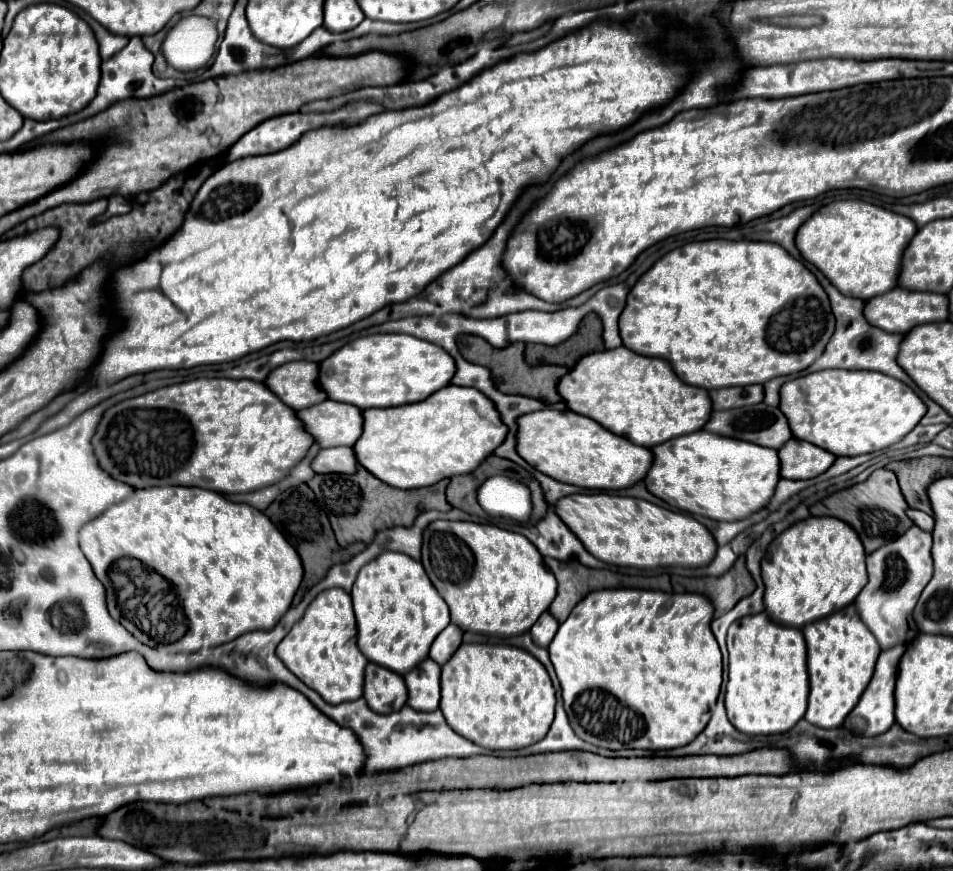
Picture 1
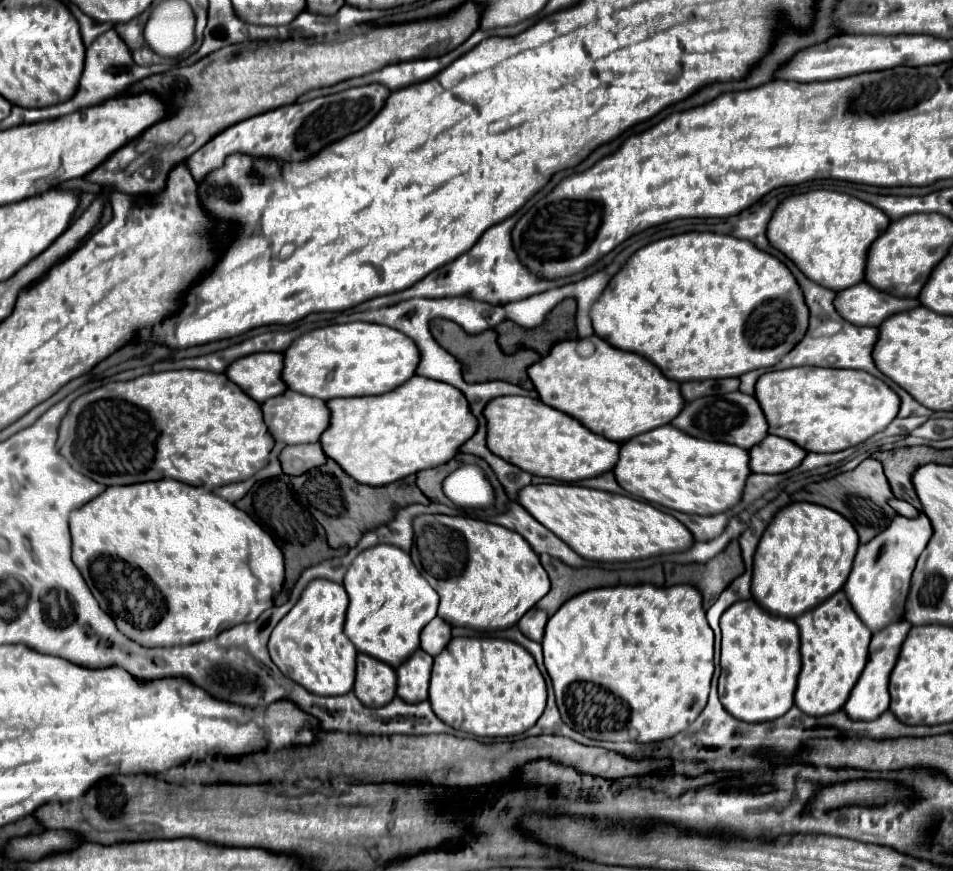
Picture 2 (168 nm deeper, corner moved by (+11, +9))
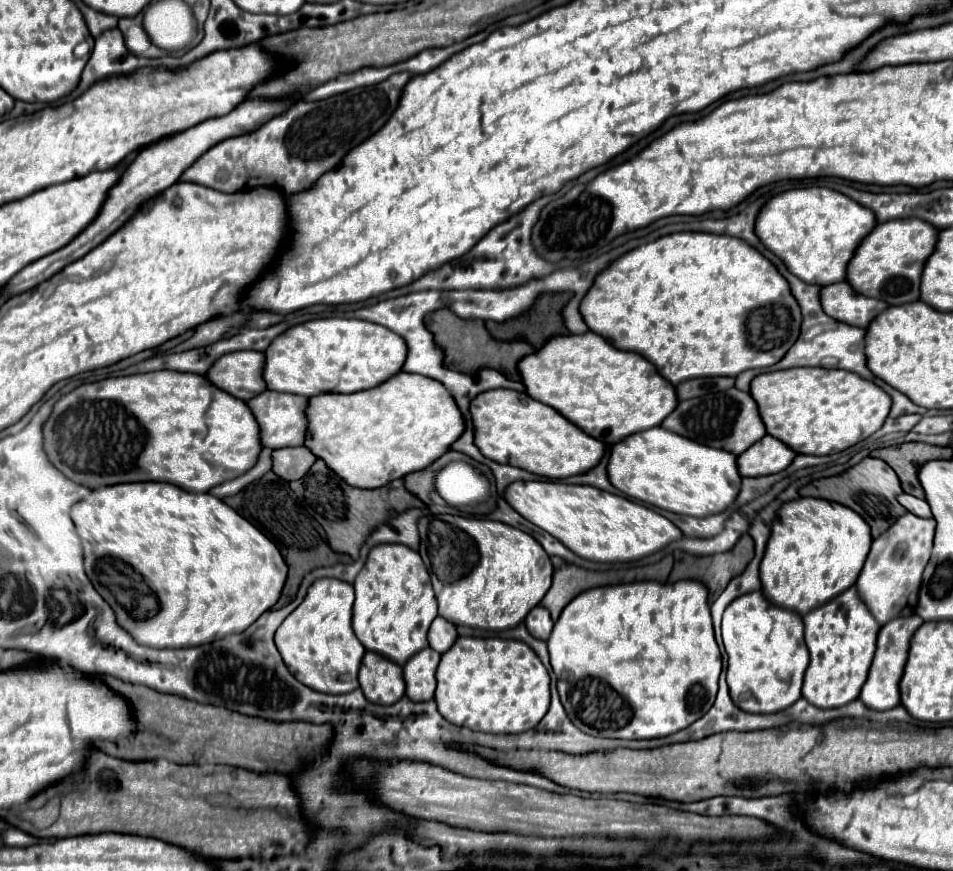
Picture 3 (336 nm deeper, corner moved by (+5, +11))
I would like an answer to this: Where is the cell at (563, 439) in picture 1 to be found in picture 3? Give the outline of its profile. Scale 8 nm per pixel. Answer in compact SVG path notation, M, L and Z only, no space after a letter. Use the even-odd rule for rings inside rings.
M507 388L487 390L471 400L471 420L475 428L475 444L481 454L493 462L507 462L533 474L547 478L567 478L591 470L603 456L603 444L547 404L533 400L525 392Z

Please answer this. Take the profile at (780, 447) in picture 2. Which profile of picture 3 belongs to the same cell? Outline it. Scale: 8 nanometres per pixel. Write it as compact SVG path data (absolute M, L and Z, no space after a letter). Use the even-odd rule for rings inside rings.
M763 436L759 442L737 456L737 466L741 476L757 478L785 470L793 458L795 454L789 446L783 446L783 442L771 436Z

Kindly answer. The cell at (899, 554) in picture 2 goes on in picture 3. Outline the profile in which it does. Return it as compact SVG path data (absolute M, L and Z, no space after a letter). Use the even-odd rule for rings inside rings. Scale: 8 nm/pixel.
M905 514L887 532L873 540L871 552L857 578L855 588L881 626L893 618L911 616L915 612L921 574L933 548L933 534L935 534L933 518L927 520L915 514Z

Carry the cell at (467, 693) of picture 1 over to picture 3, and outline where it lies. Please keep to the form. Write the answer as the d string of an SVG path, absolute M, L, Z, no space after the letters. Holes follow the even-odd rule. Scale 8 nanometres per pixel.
M457 638L455 646L441 656L437 668L435 702L451 724L491 734L521 734L539 724L549 708L549 672L539 656L519 640L503 638Z

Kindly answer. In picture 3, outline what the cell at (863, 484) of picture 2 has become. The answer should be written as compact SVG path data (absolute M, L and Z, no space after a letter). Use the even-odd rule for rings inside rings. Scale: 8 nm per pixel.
M863 458L857 466L849 468L847 472L833 476L833 478L823 478L817 482L807 484L805 488L801 488L801 496L817 496L817 498L825 498L825 500L835 500L843 506L849 506L851 510L855 510L869 526L871 526L871 536L877 538L879 534L883 534L897 518L901 518L907 510L897 502L897 490L899 480L897 474L893 472L893 468L879 460L879 458Z

